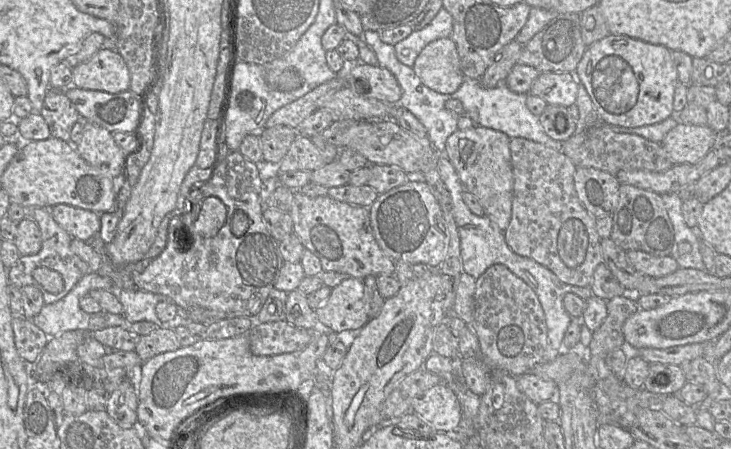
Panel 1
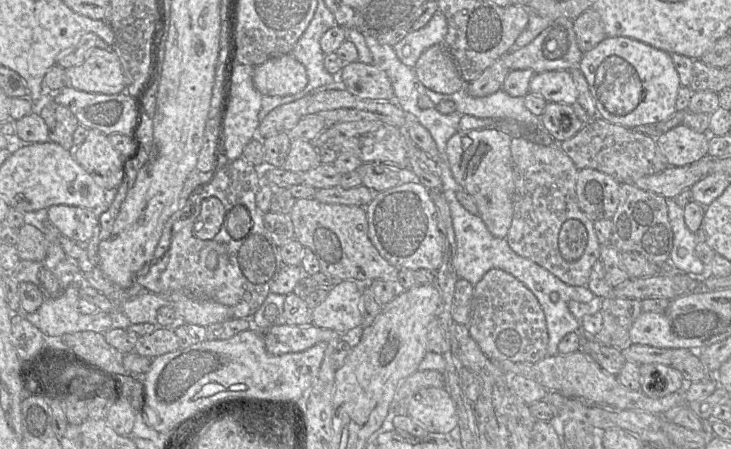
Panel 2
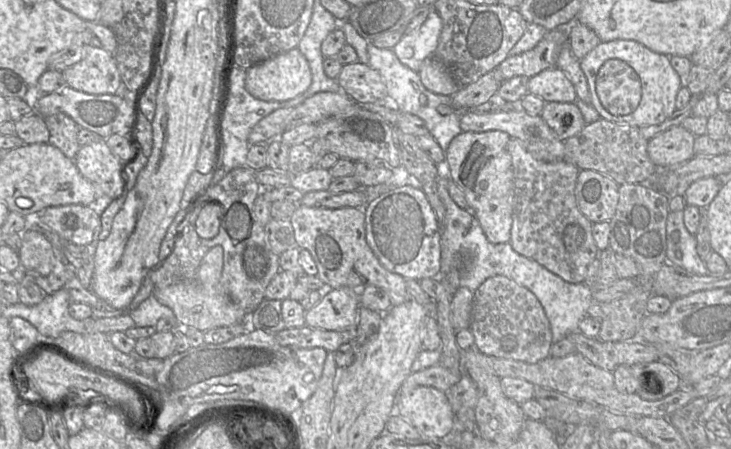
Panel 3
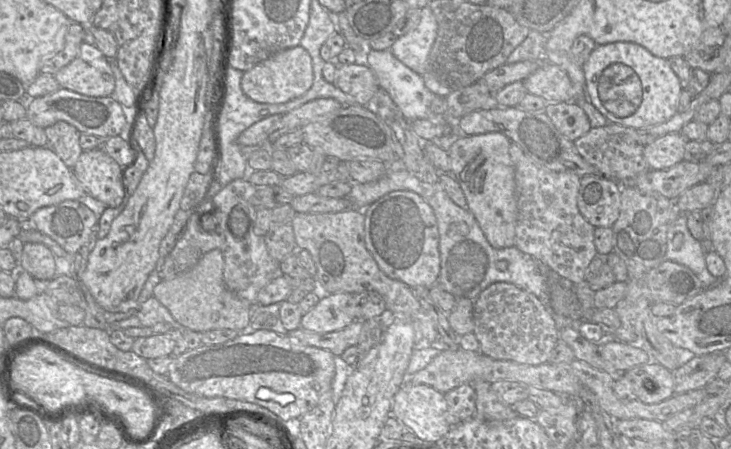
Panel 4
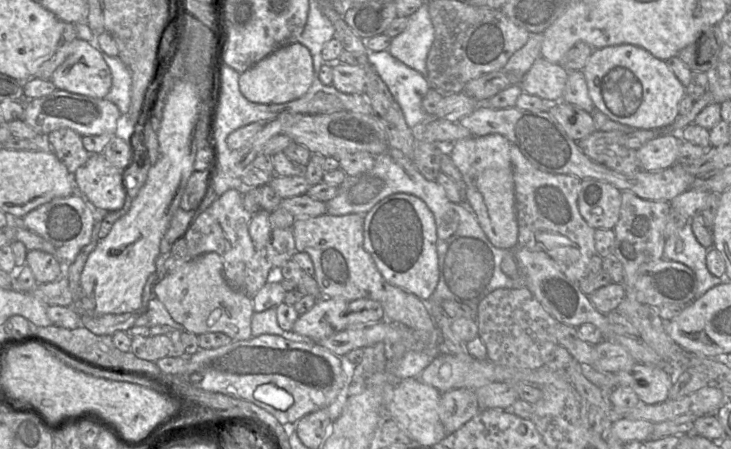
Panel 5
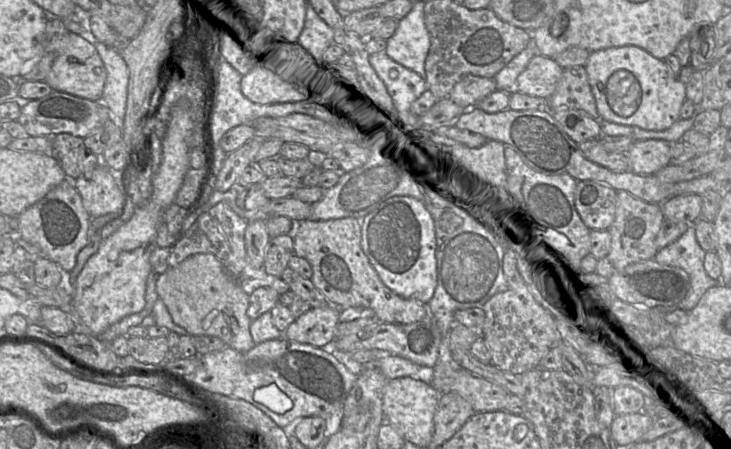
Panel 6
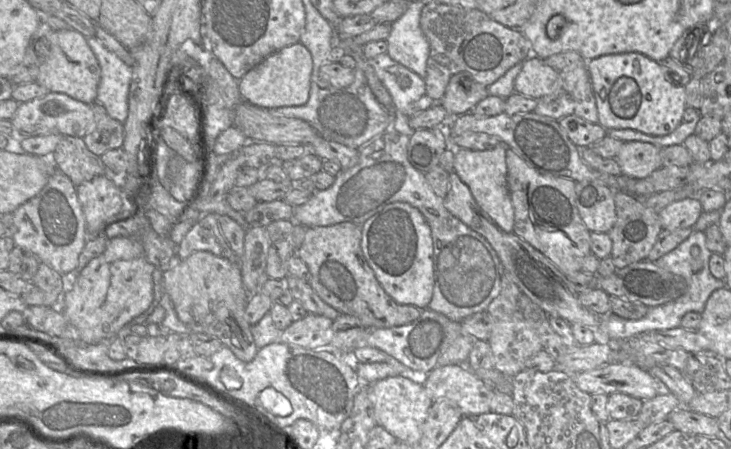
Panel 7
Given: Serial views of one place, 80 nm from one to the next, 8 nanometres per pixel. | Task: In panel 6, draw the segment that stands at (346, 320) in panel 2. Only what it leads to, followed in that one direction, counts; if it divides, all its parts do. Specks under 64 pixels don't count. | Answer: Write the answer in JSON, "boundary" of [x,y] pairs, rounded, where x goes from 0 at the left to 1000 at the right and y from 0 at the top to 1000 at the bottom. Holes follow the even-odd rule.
{"boundary":[[[453,677],[424,686],[387,737],[386,753],[432,773],[454,771],[464,699],[465,686]]]}

